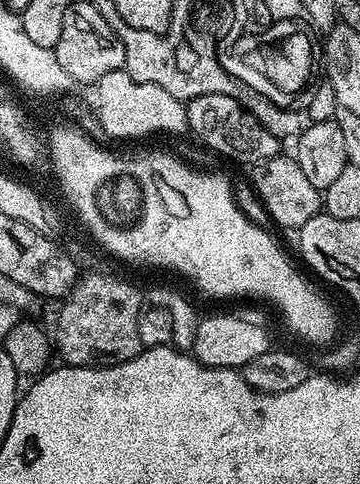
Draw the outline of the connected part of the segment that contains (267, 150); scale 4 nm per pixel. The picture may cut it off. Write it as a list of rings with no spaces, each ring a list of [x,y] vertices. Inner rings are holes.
[[[219,91],[195,93],[186,100],[187,131],[195,134],[205,146],[235,163],[254,165],[280,154],[281,141],[257,121],[233,97],[223,95]]]

